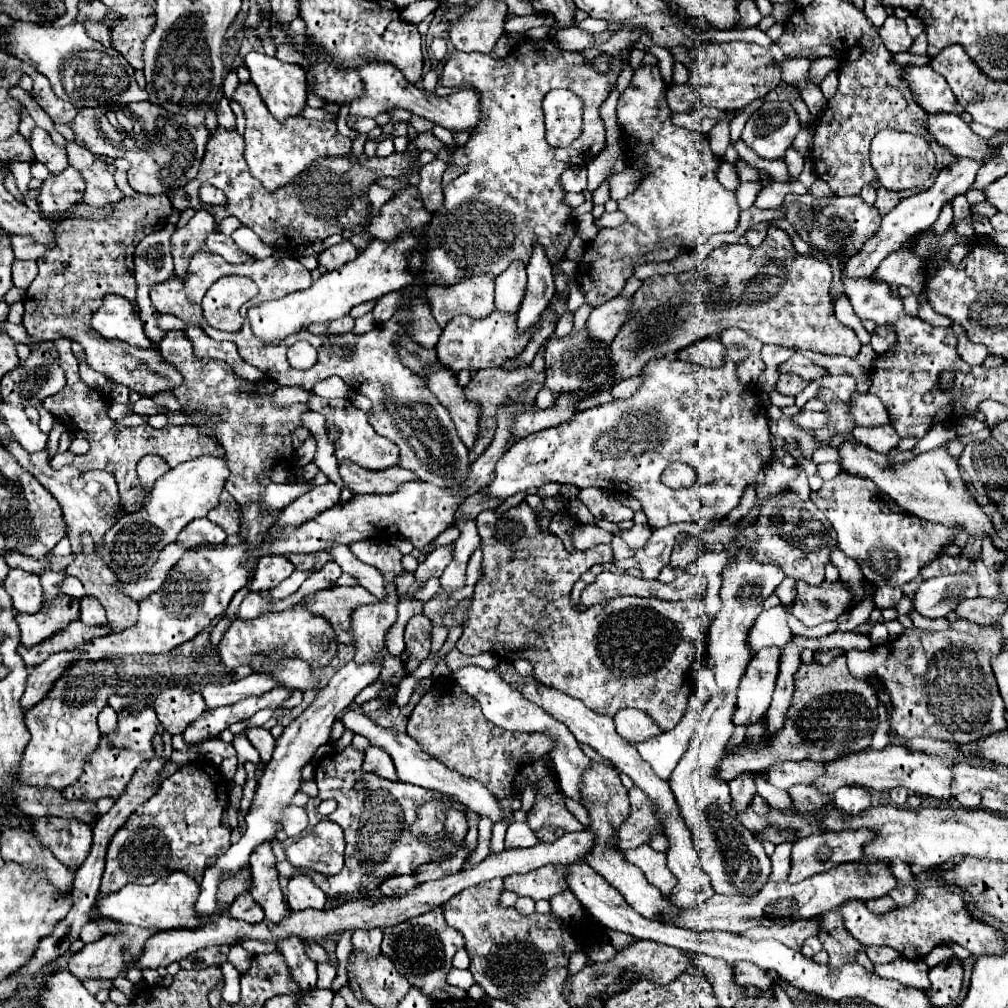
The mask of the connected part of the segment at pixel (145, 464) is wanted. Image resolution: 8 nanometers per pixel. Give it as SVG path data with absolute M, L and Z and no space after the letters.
M156 455L144 457L138 463L138 477L140 477L140 483L142 483L144 491L148 491L154 485L154 481L158 477L162 477L164 473L168 473L168 471L170 471L168 463L164 463L160 457L156 457Z

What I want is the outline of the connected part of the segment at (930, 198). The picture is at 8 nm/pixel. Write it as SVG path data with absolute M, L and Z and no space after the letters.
M960 157L954 165L944 167L944 169L938 173L938 177L936 177L936 181L934 181L934 185L932 185L930 189L920 191L920 193L916 193L916 195L912 195L912 197L902 199L902 201L892 209L892 213L888 213L888 215L882 217L880 229L864 243L864 247L862 247L856 255L852 255L852 257L848 259L848 263L846 263L846 273L848 273L848 277L868 277L868 275L872 275L872 273L878 269L878 265L880 265L882 259L886 259L890 253L894 253L896 249L902 247L902 241L904 241L906 237L918 235L918 233L924 233L926 229L930 229L930 227L934 225L934 221L938 219L942 207L944 207L946 203L950 203L956 195L964 195L964 193L972 187L972 181L974 181L976 171L978 171L980 167L982 167L982 165L976 165L976 161L968 161L968 159L962 159L962 157Z

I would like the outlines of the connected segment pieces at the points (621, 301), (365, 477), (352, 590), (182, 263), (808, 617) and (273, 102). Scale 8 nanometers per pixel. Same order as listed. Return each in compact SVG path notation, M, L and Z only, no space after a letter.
M614 297L612 301L596 307L588 317L588 333L604 343L612 343L620 327L632 313L632 301L628 297Z
M344 461L340 465L340 477L344 479L344 483L352 493L392 493L406 481L420 481L416 479L416 473L402 469L400 465L376 473L376 471L360 469L350 461Z
M332 587L318 591L306 599L302 599L312 613L326 617L332 627L336 629L338 641L344 645L354 645L352 635L352 613L368 603L376 603L376 597L372 597L364 587Z
M208 211L196 213L190 223L182 229L176 229L172 235L172 257L174 257L174 273L184 279L188 273L188 263L194 253L210 252L206 246L206 237L214 227L214 217Z
M798 583L796 599L790 605L794 617L798 617L806 627L816 627L824 621L838 619L848 611L852 603L852 593L840 583L828 583L814 587L808 583Z
M250 51L246 55L246 67L252 75L252 83L258 87L262 101L266 103L268 111L278 119L286 121L288 117L300 117L302 109L306 107L306 73L300 65L282 63L276 57L268 57L256 51Z

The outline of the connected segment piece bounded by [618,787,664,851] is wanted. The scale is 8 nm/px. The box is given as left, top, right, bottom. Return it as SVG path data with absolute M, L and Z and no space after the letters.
M636 787L628 791L628 797L630 797L630 817L622 823L618 831L620 851L648 843L652 831L660 831L664 835L664 827L656 817L656 805L648 801L648 797Z

